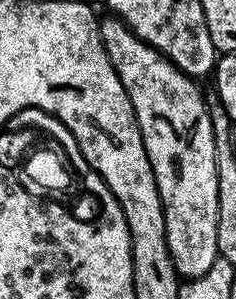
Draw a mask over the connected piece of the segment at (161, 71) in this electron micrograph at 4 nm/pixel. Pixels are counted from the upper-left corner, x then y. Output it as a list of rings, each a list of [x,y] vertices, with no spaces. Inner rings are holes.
[[[103,18],[102,44],[132,101],[166,218],[166,240],[174,269],[183,280],[195,279],[218,260],[218,190],[216,149],[208,99],[186,75],[155,47],[136,37],[121,19]]]

